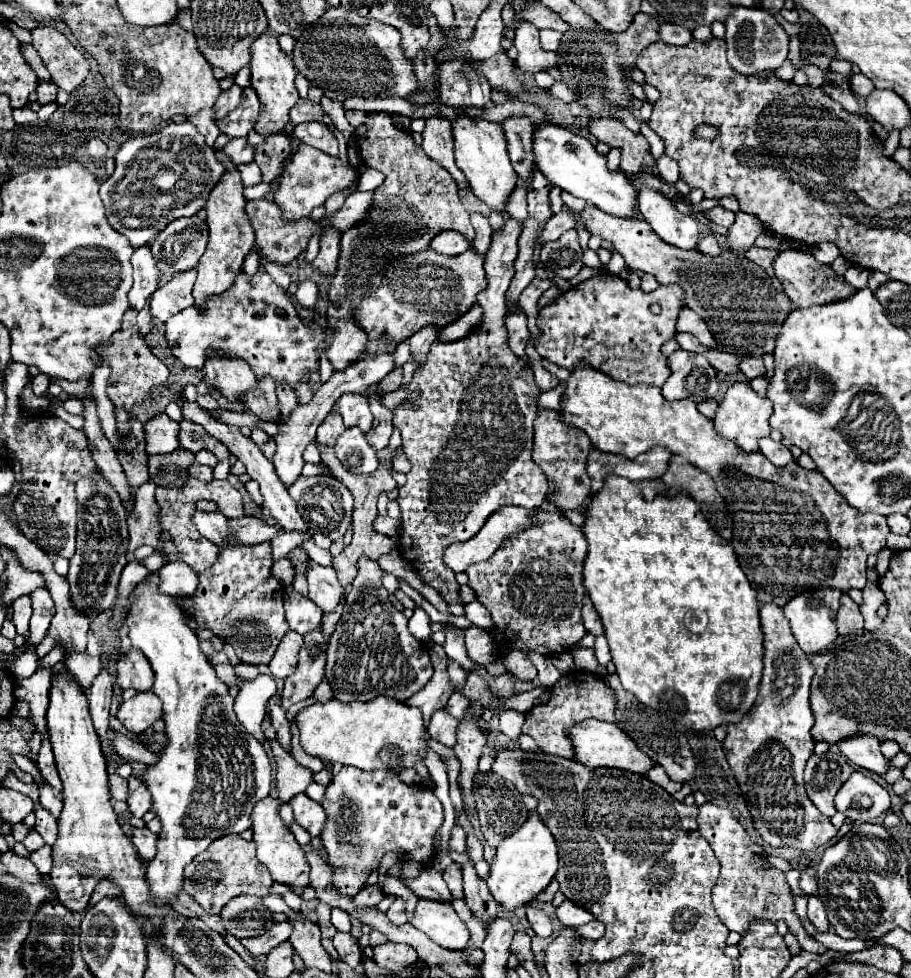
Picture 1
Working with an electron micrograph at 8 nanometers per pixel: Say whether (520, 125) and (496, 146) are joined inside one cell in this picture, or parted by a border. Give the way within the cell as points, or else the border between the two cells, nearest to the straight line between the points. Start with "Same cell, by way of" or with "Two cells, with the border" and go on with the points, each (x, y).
Two cells, with the border (500, 123), (500, 126), (503, 130), (504, 138), (507, 142), (507, 151), (508, 156), (510, 157), (510, 162), (514, 167), (515, 173), (519, 177)

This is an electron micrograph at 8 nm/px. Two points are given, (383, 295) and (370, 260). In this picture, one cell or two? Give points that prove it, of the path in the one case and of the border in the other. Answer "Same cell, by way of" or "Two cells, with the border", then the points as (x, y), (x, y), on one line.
Two cells, with the border (358, 305), (366, 292), (381, 285), (382, 278), (385, 277), (390, 262), (399, 257)

